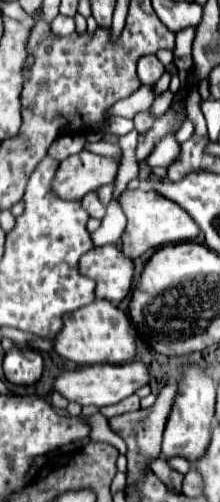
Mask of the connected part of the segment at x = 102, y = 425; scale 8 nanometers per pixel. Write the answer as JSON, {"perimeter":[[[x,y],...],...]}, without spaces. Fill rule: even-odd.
{"perimeter":[[[100,412],[88,416],[87,423],[91,428],[89,437],[92,442],[106,442],[116,447],[121,455],[127,455],[127,445],[123,439],[109,427],[108,419]]]}

